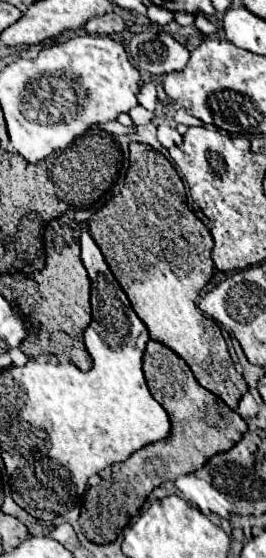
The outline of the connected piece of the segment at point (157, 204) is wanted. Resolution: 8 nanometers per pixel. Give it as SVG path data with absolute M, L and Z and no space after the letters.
M129 143L129 169L127 169L123 189L105 207L93 213L87 225L111 273L117 277L119 285L127 293L133 305L133 311L149 329L151 339L173 349L189 365L195 379L205 389L219 395L231 409L237 409L239 399L247 393L247 383L235 371L235 365L227 351L221 329L211 317L205 317L203 311L195 303L199 299L201 289L211 281L213 271L215 271L213 261L211 261L213 239L211 239L209 229L187 207L185 187L175 167L165 159L163 153L155 151L153 147L145 143Z

